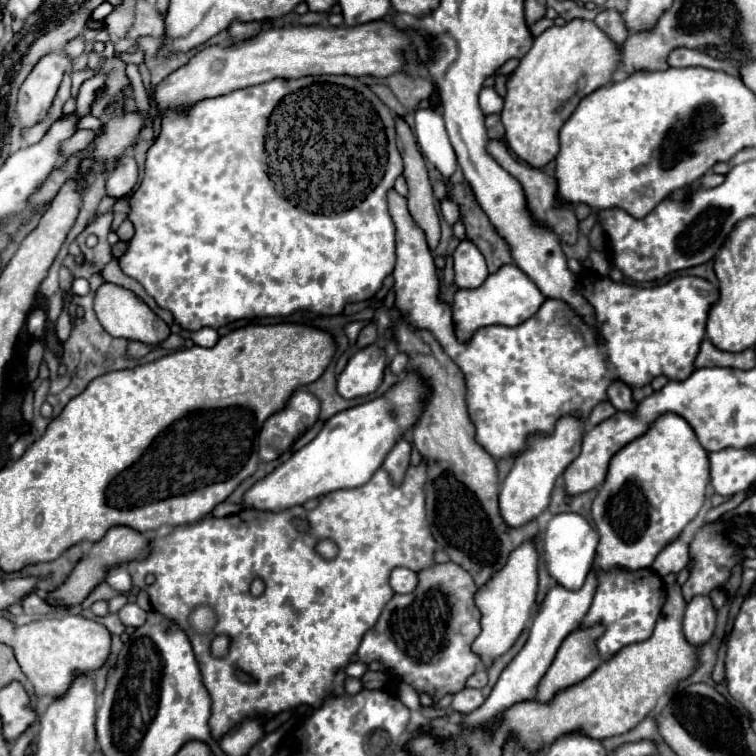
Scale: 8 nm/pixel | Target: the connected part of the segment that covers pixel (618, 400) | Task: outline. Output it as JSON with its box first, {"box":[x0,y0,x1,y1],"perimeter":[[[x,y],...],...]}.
{"box":[607,380,635,410],"perimeter":[[[621,380],[611,382],[611,386],[607,388],[607,398],[617,410],[633,410],[635,408],[635,402],[631,400],[631,388]]]}

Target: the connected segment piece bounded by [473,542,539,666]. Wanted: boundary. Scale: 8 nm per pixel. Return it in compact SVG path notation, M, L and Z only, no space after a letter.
M533 542L521 544L515 552L511 552L507 564L475 596L475 604L481 610L481 634L475 640L473 650L487 666L515 644L527 620L533 616L537 596L537 560L539 554Z

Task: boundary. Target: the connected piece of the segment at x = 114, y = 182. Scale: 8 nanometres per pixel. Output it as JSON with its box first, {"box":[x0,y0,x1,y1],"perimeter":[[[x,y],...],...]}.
{"box":[107,154,137,198],"perimeter":[[[125,154],[115,170],[107,176],[107,196],[113,196],[113,198],[123,198],[127,194],[133,192],[137,184],[137,162],[131,154]]]}

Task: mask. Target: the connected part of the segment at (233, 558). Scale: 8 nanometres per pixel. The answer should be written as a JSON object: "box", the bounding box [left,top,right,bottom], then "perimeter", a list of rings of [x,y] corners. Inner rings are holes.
{"box":[127,462,435,740],"perimeter":[[[421,462],[419,466],[409,466],[401,486],[393,486],[387,472],[379,468],[367,484],[351,490],[329,492],[313,510],[305,510],[303,506],[293,506],[281,512],[245,508],[225,518],[207,516],[195,524],[175,526],[169,534],[153,536],[151,554],[145,560],[127,564],[133,584],[147,590],[153,610],[177,624],[189,636],[195,658],[199,662],[203,686],[211,698],[209,728],[215,740],[219,740],[245,716],[265,714],[265,718],[271,718],[299,704],[319,708],[327,700],[327,696],[333,692],[333,678],[337,670],[349,664],[351,656],[359,648],[363,634],[371,626],[375,626],[383,606],[393,596],[393,590],[389,586],[391,570],[397,566],[405,566],[419,572],[423,570],[423,566],[435,564],[435,540],[431,538],[425,522],[425,476],[425,462]],[[297,516],[309,520],[311,530],[307,534],[295,530],[291,520]],[[321,540],[333,540],[337,544],[339,552],[335,558],[325,560],[317,554],[315,546]],[[147,574],[155,576],[155,582],[151,586],[145,584]],[[253,578],[261,578],[267,586],[259,598],[253,598],[249,592]],[[201,604],[211,606],[217,614],[217,626],[213,628],[213,632],[203,636],[193,632],[187,622],[191,610]],[[221,634],[229,636],[233,642],[229,644],[227,656],[215,658],[211,656],[211,642],[215,636]],[[235,666],[251,674],[255,682],[245,684],[237,680]]]}

